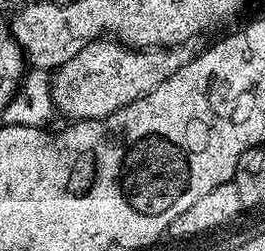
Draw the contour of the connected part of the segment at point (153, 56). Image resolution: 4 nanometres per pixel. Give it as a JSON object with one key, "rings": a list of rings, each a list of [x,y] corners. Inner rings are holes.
{"rings":[[[102,40],[87,44],[87,48],[83,48],[83,52],[71,56],[71,60],[67,60],[67,64],[57,67],[52,75],[49,95],[53,98],[56,113],[58,115],[66,114],[66,119],[69,120],[111,116],[115,112],[119,112],[119,108],[127,108],[127,104],[139,100],[139,96],[147,96],[149,92],[159,88],[159,84],[163,84],[163,80],[167,80],[167,76],[171,76],[181,67],[183,61],[181,53],[182,51],[177,48],[130,48],[122,46],[116,40]]]}

